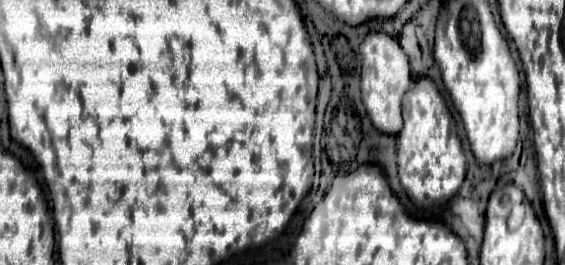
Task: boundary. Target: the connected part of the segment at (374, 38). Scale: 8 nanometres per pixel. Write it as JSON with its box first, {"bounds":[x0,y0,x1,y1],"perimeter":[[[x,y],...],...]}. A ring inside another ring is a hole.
{"bounds":[360,30,412,134],"perimeter":[[[370,30],[360,44],[362,54],[362,100],[366,106],[366,112],[372,120],[372,124],[380,132],[398,134],[398,128],[402,128],[402,96],[412,84],[412,72],[408,64],[408,54],[400,46],[398,38]]]}

